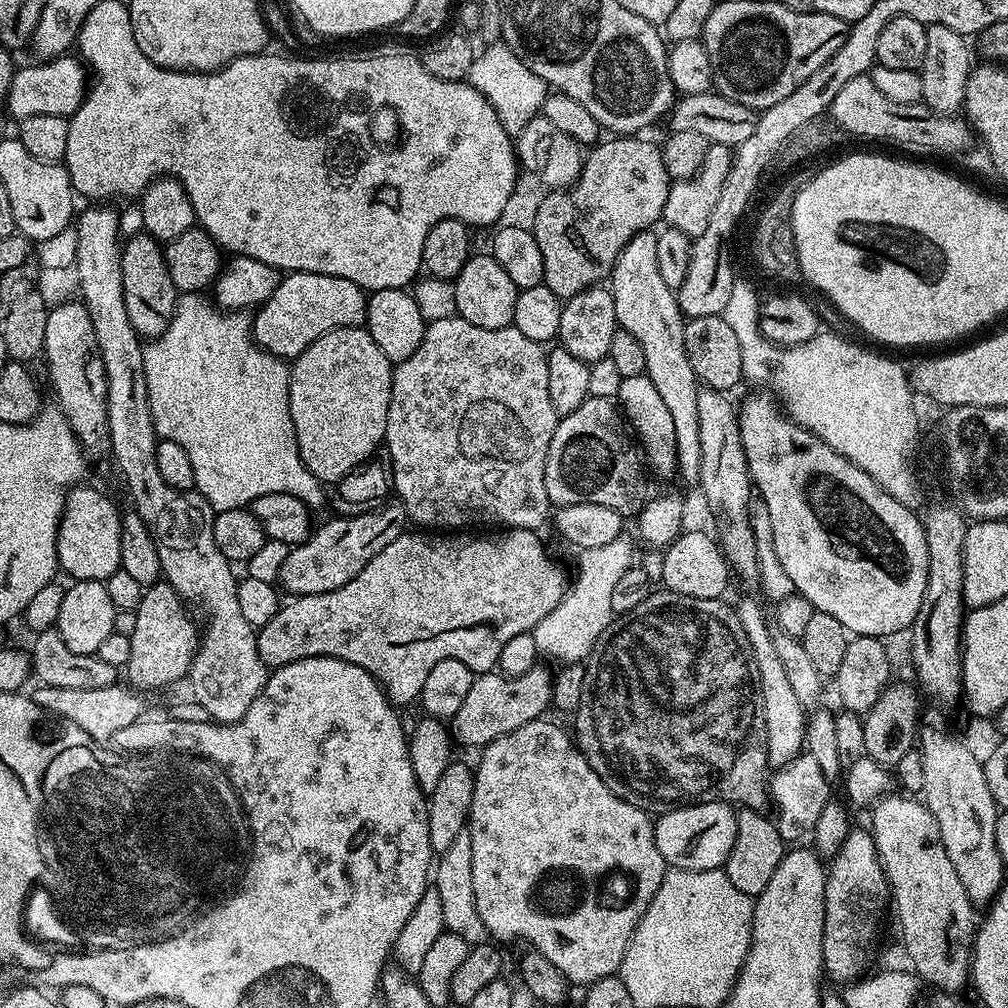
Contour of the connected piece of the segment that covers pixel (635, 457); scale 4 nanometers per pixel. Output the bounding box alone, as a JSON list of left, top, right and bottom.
[546,396,650,518]

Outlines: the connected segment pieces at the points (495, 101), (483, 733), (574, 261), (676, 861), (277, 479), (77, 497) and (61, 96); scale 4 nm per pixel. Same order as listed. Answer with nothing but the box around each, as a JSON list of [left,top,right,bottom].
[[467,44,550,134],[449,666,552,750],[530,134,670,301],[655,800,736,872],[144,294,326,513],[56,482,122,581],[6,54,90,121]]

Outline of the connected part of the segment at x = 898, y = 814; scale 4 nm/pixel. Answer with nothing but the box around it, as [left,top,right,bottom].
[870,794,978,994]

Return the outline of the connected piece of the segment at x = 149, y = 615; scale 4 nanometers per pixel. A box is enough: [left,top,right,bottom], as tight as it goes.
[126,582,201,689]

